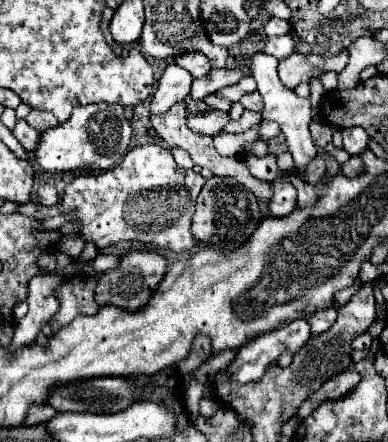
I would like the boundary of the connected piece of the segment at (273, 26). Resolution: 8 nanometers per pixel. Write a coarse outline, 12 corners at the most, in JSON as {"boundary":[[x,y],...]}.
{"boundary":[[271,18],[265,24],[265,34],[289,34],[291,24],[281,18]]}

